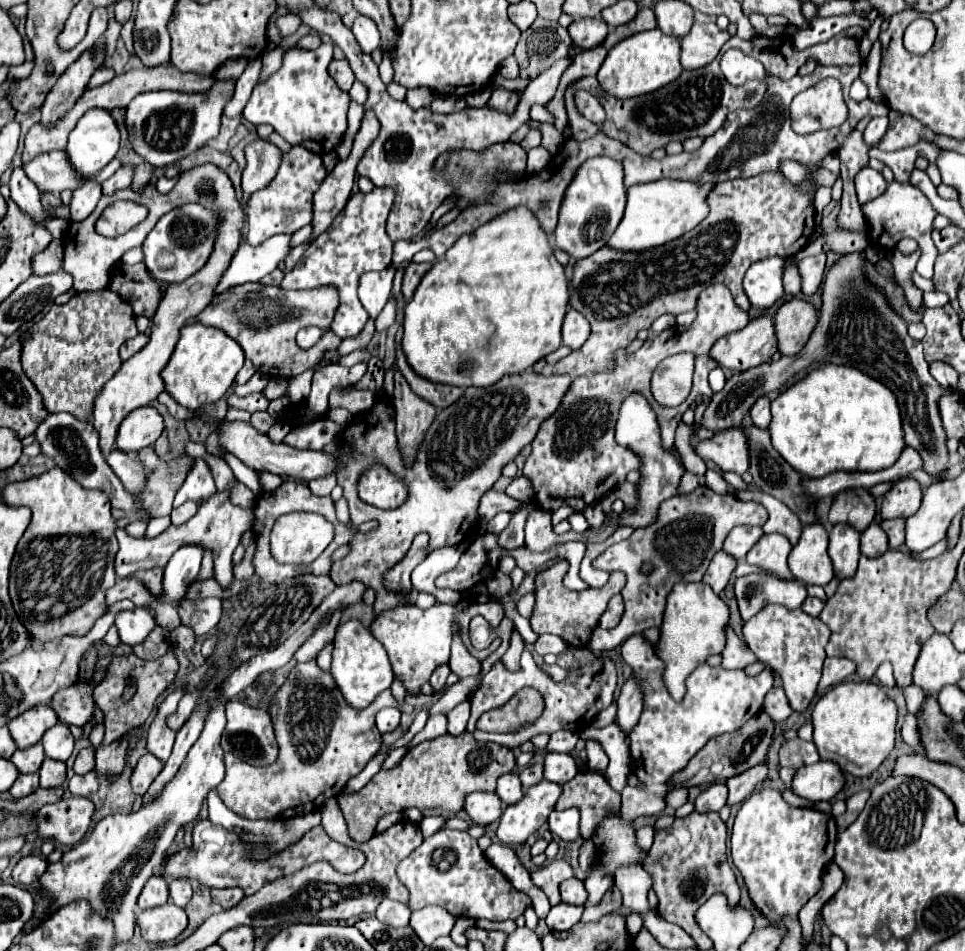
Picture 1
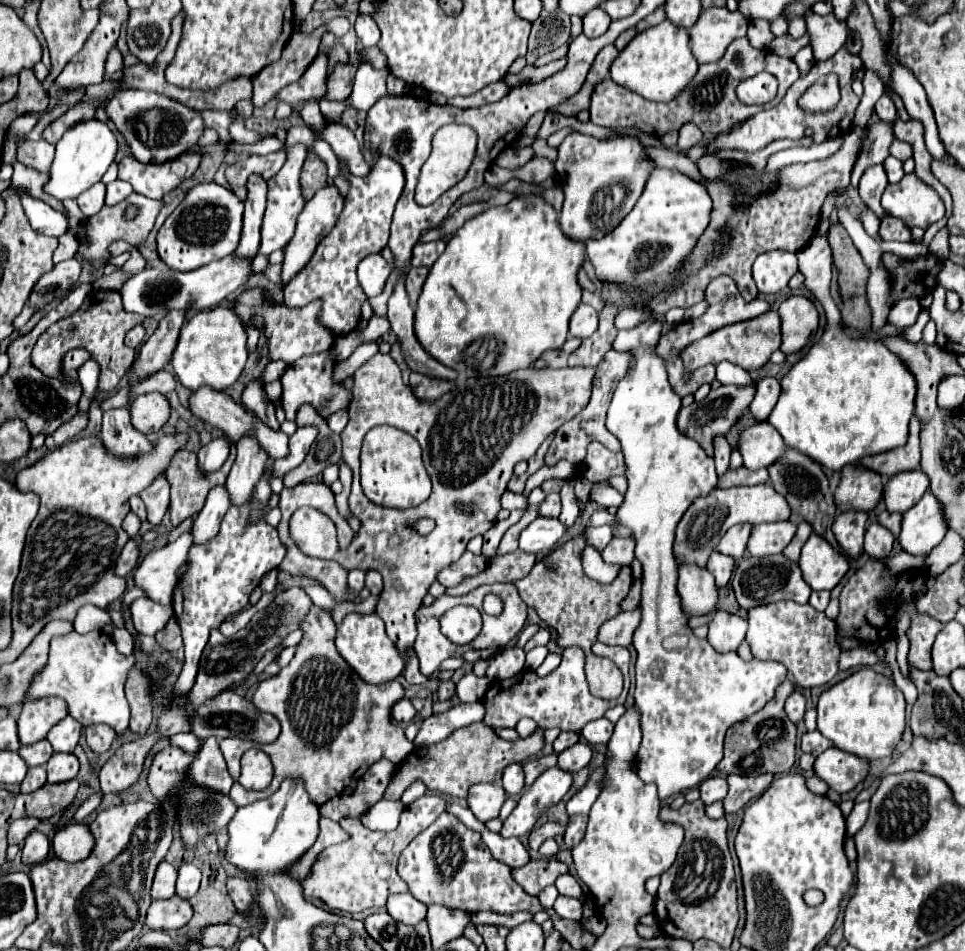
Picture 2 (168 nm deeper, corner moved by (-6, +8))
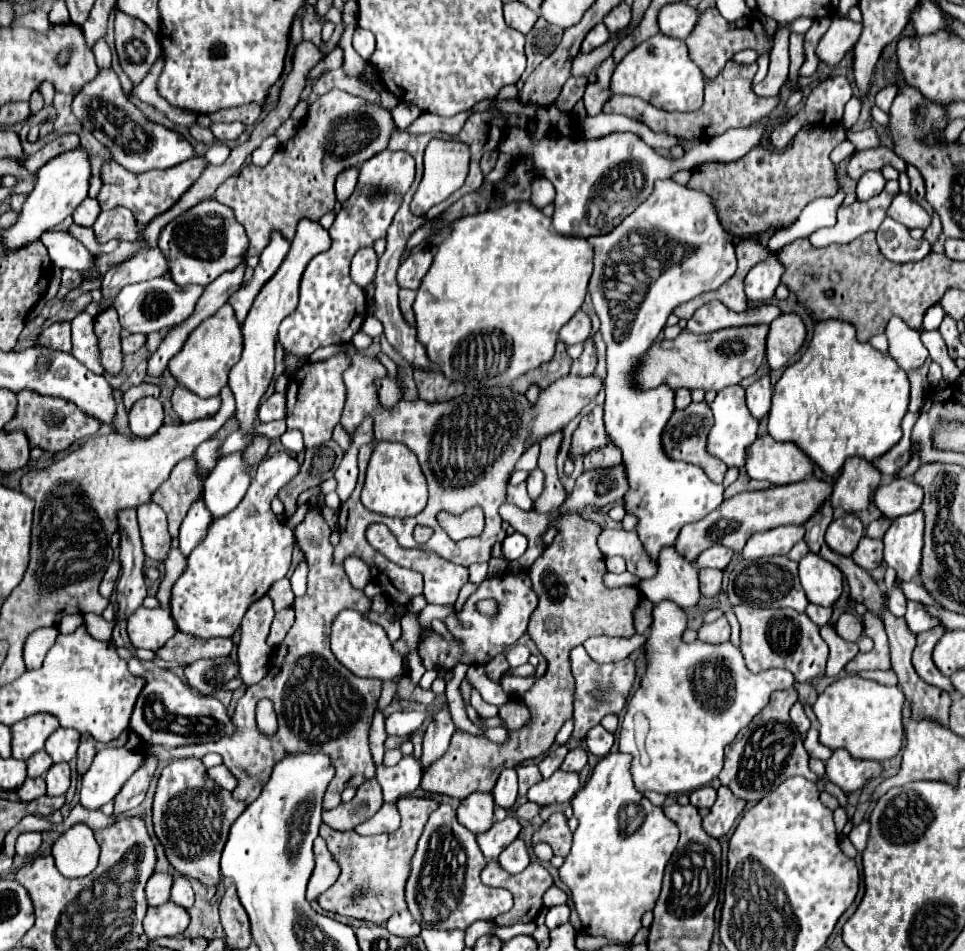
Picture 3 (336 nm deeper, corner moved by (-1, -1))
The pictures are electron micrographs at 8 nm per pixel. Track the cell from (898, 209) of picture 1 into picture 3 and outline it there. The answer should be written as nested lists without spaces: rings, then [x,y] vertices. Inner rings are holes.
[[[898,194],[892,200],[890,208],[888,208],[888,216],[892,220],[902,222],[908,230],[912,230],[912,228],[926,230],[930,226],[930,222],[932,222],[930,214],[916,200],[912,200],[910,194]]]

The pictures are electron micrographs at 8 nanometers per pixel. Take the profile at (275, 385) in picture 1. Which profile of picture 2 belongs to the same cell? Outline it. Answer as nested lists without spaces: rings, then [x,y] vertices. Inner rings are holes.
[[[333,347],[317,353],[317,355],[309,355],[309,357],[301,357],[299,361],[295,361],[293,365],[287,367],[287,371],[281,377],[283,383],[283,395],[281,395],[281,403],[285,409],[285,415],[289,421],[295,421],[295,415],[299,411],[299,407],[303,403],[309,403],[315,407],[315,411],[327,419],[329,415],[333,415],[339,409],[347,409],[351,403],[351,391],[345,389],[341,383],[337,383],[333,379],[333,369],[335,369],[335,359],[331,355]]]

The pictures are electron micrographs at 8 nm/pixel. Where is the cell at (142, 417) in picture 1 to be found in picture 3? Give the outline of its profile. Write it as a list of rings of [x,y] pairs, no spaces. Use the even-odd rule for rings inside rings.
[[[142,398],[132,406],[128,418],[130,418],[132,434],[140,438],[148,438],[156,434],[158,428],[162,426],[164,420],[162,404],[158,402],[158,398]]]

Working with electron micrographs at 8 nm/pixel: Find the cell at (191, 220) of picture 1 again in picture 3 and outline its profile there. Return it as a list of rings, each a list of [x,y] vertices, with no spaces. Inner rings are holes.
[[[204,198],[204,202],[198,202],[192,206],[192,210],[186,210],[180,214],[180,218],[162,228],[158,248],[162,250],[170,276],[178,286],[206,286],[222,272],[234,270],[240,264],[240,258],[244,258],[248,252],[248,238],[228,206],[216,202],[214,198]]]

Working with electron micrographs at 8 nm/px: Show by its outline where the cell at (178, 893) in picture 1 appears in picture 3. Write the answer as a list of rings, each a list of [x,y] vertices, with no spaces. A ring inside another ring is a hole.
[[[176,876],[174,878],[172,902],[182,906],[182,908],[190,908],[194,904],[194,892],[192,892],[192,886],[190,886],[188,878],[184,878],[184,876]]]

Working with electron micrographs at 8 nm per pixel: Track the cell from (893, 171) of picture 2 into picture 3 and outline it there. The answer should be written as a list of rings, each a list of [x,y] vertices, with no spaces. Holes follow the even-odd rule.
[[[888,180],[884,190],[866,200],[854,202],[846,208],[838,208],[838,222],[832,228],[820,228],[808,236],[814,248],[824,248],[828,244],[848,244],[856,240],[860,234],[878,230],[882,220],[886,218],[886,208],[890,206],[892,198],[898,194],[898,180]]]

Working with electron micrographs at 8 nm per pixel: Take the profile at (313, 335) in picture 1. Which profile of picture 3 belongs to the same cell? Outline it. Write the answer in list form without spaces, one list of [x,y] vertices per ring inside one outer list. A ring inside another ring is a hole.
[[[382,150],[362,164],[356,190],[344,200],[334,224],[330,226],[332,246],[330,250],[314,256],[300,282],[300,302],[296,310],[280,324],[280,342],[286,352],[296,356],[308,356],[320,346],[346,344],[360,330],[368,298],[366,292],[350,280],[350,262],[356,250],[372,246],[376,240],[386,236],[386,230],[400,208],[404,192],[414,180],[414,158],[406,152]]]

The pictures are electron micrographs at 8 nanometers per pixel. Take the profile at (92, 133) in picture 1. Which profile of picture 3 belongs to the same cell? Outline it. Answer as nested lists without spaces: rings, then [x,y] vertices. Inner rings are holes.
[[[82,146],[58,154],[56,158],[52,158],[48,164],[44,164],[38,170],[38,182],[34,192],[26,198],[20,218],[18,222],[4,230],[4,244],[6,248],[20,248],[28,242],[40,240],[42,232],[52,230],[56,224],[60,224],[66,216],[72,216],[72,212],[78,208],[78,204],[88,196],[88,188],[90,188],[90,178],[92,178],[92,166],[90,166],[90,152]]]

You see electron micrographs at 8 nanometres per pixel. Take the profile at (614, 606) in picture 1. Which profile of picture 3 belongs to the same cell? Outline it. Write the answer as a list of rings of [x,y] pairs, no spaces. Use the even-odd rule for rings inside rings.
[[[636,606],[636,614],[634,614],[636,632],[644,634],[650,624],[652,624],[652,606]]]

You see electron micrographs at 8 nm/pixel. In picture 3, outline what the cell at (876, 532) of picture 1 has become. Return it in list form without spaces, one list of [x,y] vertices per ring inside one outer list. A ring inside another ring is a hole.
[[[862,536],[858,548],[852,554],[852,560],[864,570],[878,568],[882,564],[882,540]]]

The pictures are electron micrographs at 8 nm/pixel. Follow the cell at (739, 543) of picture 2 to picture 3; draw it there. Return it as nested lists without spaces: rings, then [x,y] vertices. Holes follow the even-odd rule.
[[[712,546],[698,556],[696,564],[700,568],[720,568],[720,570],[724,570],[730,564],[732,556],[734,556],[734,550],[728,550],[726,546]]]

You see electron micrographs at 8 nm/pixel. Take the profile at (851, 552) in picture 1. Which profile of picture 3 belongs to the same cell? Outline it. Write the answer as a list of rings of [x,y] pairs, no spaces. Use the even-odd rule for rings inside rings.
[[[844,514],[844,516],[836,518],[828,526],[828,530],[826,530],[826,544],[834,552],[838,552],[842,556],[850,556],[856,550],[856,546],[858,546],[862,536],[864,536],[862,522],[854,514]]]

